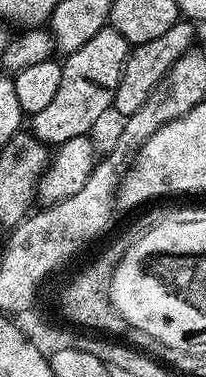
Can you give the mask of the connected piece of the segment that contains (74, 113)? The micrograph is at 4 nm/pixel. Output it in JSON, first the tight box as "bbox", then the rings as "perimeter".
{"bbox":[28,27,131,147],"perimeter":[[[107,27],[96,31],[96,35],[92,35],[92,39],[88,39],[88,43],[84,43],[84,47],[80,47],[80,51],[69,54],[61,62],[62,74],[60,75],[60,87],[56,90],[56,95],[45,107],[36,111],[29,118],[28,129],[29,132],[34,134],[34,138],[37,141],[44,142],[47,147],[57,147],[66,144],[68,139],[89,134],[92,130],[90,128],[106,112],[108,114],[111,112],[116,87],[120,87],[120,75],[124,71],[124,63],[128,59],[131,48],[130,42],[124,39],[124,35],[120,35],[120,31],[116,31],[113,27]]]}

